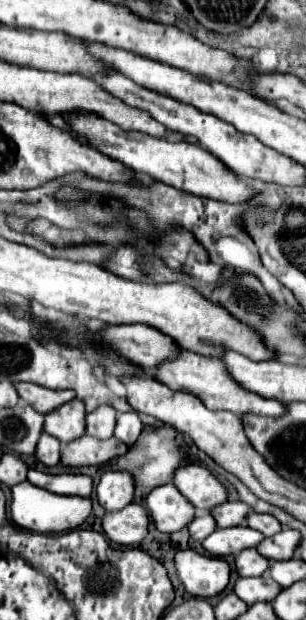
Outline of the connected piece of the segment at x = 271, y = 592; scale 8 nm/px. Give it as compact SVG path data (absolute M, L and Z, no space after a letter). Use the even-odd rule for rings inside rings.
M261 576L261 578L239 578L233 586L233 592L245 600L245 604L255 604L255 602L271 602L277 592L281 592L281 586L273 580L269 580L269 576Z

